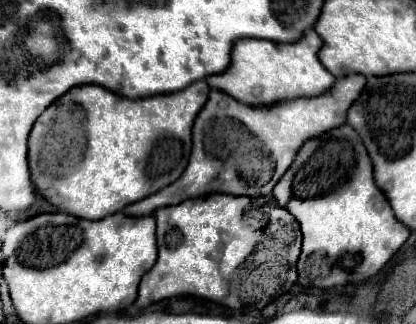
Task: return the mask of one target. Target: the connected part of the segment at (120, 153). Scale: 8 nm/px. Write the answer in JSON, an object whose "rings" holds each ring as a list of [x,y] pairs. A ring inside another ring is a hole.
{"rings":[[[205,80],[175,94],[147,98],[127,98],[95,84],[71,88],[65,102],[75,102],[85,110],[87,146],[81,162],[65,174],[65,212],[87,220],[105,218],[175,182],[187,166],[193,120],[207,94]]]}

